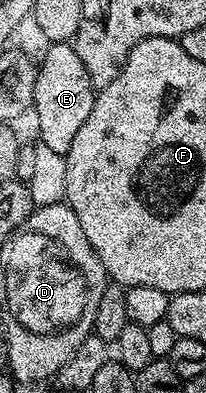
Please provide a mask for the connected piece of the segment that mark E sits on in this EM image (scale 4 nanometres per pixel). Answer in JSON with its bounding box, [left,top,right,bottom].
[32,43,95,156]

